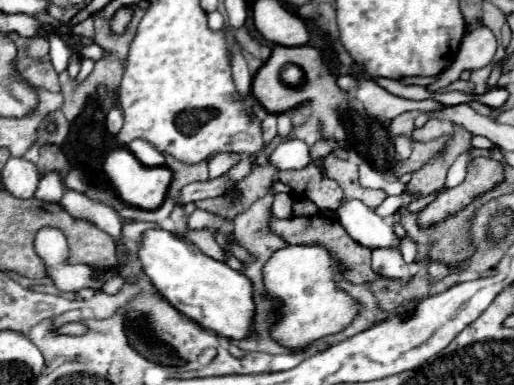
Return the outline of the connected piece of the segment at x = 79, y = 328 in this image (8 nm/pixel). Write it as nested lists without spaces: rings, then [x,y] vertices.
[[[64,323],[62,327],[58,327],[58,329],[54,329],[56,333],[60,333],[60,335],[70,335],[70,337],[74,337],[74,335],[86,335],[88,333],[88,327],[84,325],[84,323]]]

